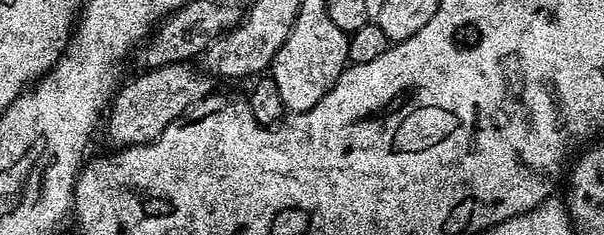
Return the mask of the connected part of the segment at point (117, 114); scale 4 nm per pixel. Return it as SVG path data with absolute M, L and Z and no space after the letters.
M175 62L144 70L133 82L125 81L111 99L106 114L108 138L113 142L113 147L144 146L148 142L155 142L168 125L184 117L192 107L213 93L213 79L203 69L195 70L194 67L187 62Z

